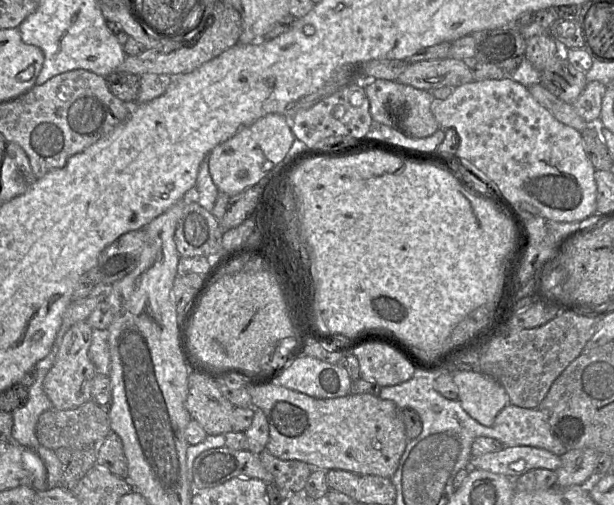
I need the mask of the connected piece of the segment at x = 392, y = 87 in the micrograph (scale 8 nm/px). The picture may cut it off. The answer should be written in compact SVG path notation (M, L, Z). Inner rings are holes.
M376 79L365 82L365 92L374 124L392 127L413 138L426 138L438 130L438 122L432 113L434 98L431 91L417 89L395 80Z

